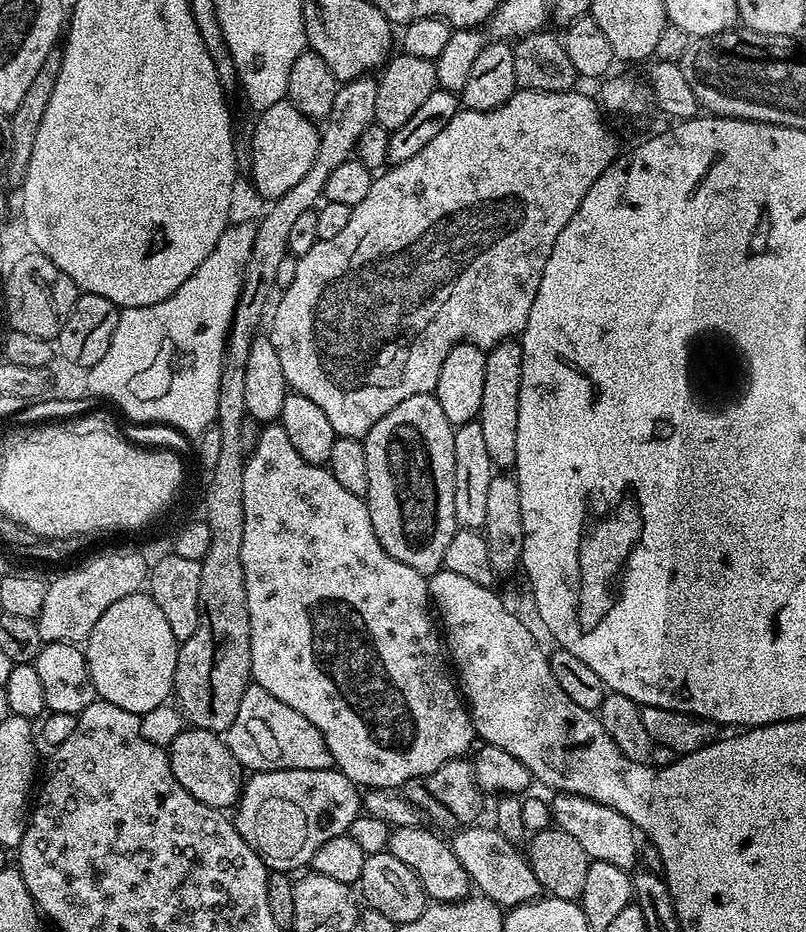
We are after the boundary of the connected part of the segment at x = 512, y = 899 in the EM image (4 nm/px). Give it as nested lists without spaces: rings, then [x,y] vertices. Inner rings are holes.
[[[469,826],[461,828],[455,833],[456,837],[451,837],[450,843],[454,854],[458,858],[458,862],[462,862],[462,866],[466,870],[469,881],[478,887],[479,895],[490,898],[495,904],[507,910],[516,908],[520,904],[529,904],[532,900],[539,900],[542,896],[542,889],[538,878],[534,878],[534,870],[528,864],[528,857],[517,845],[512,844],[506,838],[502,838],[502,834],[497,832],[495,827],[480,828],[481,826]]]

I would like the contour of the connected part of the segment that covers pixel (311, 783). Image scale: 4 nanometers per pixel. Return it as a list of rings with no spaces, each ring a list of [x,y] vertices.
[[[335,767],[322,770],[274,770],[253,772],[245,779],[240,798],[234,805],[234,823],[238,834],[262,858],[262,862],[273,872],[295,873],[295,868],[307,869],[314,854],[330,838],[343,836],[356,817],[362,812],[361,789],[346,774]]]

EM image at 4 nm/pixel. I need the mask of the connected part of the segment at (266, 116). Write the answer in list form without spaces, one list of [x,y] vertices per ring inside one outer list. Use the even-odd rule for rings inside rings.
[[[287,99],[263,109],[257,116],[260,117],[255,117],[254,120],[256,129],[253,136],[250,177],[257,194],[271,202],[298,186],[298,182],[302,182],[306,175],[306,170],[314,166],[318,154],[320,128],[317,121],[302,114],[302,110],[289,104]]]

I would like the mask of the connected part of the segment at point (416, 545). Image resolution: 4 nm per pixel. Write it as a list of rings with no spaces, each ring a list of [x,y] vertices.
[[[414,394],[414,398],[398,402],[390,414],[374,422],[362,439],[366,450],[366,503],[382,550],[410,566],[410,570],[418,570],[426,578],[433,576],[444,567],[446,546],[450,546],[450,538],[454,538],[458,527],[454,514],[454,425],[438,406],[435,395]]]

